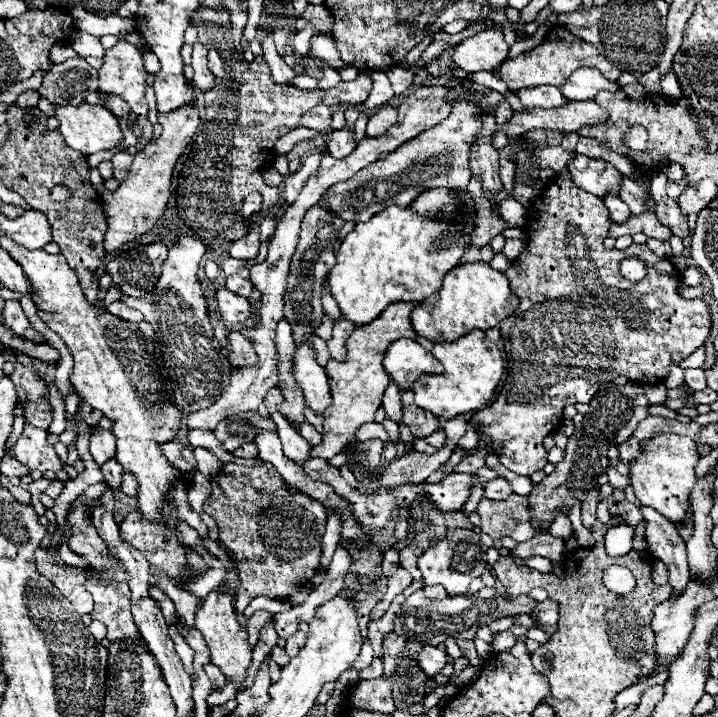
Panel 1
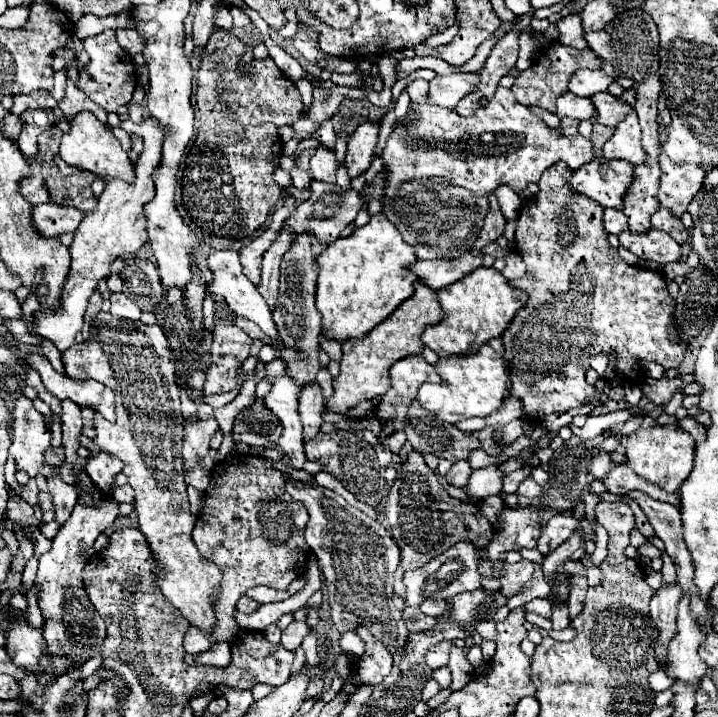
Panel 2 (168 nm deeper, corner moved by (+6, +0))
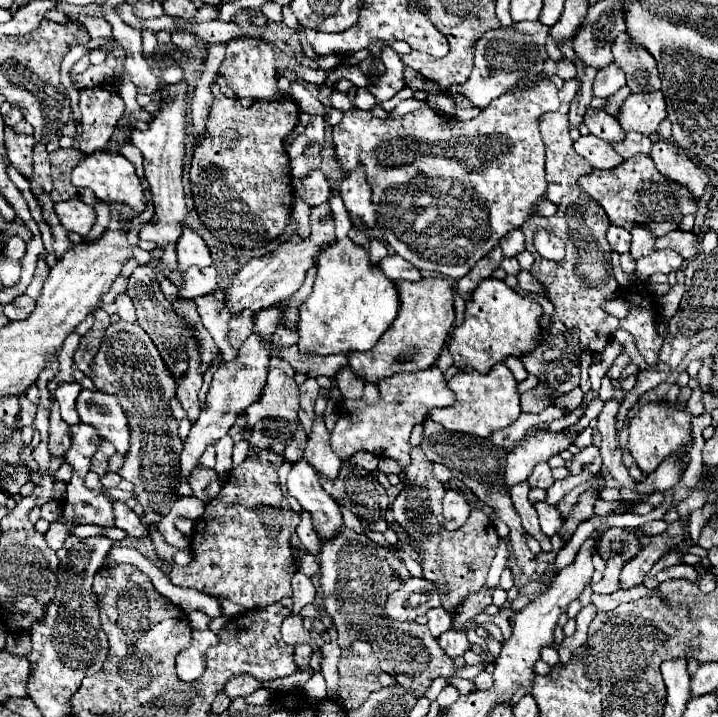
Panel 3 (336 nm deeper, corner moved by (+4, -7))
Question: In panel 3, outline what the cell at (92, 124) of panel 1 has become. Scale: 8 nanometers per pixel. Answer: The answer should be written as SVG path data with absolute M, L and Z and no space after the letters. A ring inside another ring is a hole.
M94 152L94 154L88 154L74 170L72 170L72 184L74 186L84 186L84 188L90 188L96 198L100 202L106 202L106 204L124 204L130 208L128 214L120 214L120 224L124 228L124 232L130 230L130 220L140 216L144 210L146 210L146 200L144 200L144 192L142 192L142 184L140 184L140 178L136 176L136 170L134 170L134 164L128 162L122 154L116 154L116 152Z

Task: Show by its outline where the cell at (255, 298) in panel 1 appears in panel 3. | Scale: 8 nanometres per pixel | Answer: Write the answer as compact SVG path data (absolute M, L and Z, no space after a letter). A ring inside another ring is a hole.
M222 438L214 446L216 446L216 466L214 466L214 470L216 470L216 474L228 474L230 466L232 466L232 448L234 448L232 438Z

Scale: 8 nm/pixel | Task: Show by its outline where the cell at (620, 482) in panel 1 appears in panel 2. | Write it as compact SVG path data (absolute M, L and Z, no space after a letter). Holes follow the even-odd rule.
M616 465L610 475L604 479L604 487L608 489L608 493L612 495L628 495L630 491L638 489L638 491L644 491L648 493L652 499L658 499L658 501L666 501L666 503L672 503L678 507L678 501L680 501L680 493L666 493L664 489L658 489L658 485L650 485L648 481L642 481L638 475L634 475L634 471L630 471L626 465Z

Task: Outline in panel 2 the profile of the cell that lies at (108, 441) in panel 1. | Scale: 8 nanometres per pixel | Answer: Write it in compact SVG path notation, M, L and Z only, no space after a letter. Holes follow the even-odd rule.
M100 451L96 455L90 455L86 461L86 473L90 475L90 479L94 481L94 485L104 493L104 495L112 495L110 483L114 479L116 473L122 471L122 461L118 461L114 455Z

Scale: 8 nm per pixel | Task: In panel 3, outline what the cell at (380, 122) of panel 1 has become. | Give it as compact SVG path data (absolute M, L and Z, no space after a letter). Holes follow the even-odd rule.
M358 166L356 170L352 170L350 176L344 178L340 186L340 196L344 200L346 212L354 228L372 230L376 226L376 214L372 206L372 188L364 178L364 168Z

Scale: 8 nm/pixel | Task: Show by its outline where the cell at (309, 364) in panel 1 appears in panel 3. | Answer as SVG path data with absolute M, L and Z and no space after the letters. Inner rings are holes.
M316 418L312 434L304 450L304 460L312 464L312 468L316 468L318 474L334 480L342 468L342 460L332 452L328 440L330 440L330 432L326 430L324 420Z

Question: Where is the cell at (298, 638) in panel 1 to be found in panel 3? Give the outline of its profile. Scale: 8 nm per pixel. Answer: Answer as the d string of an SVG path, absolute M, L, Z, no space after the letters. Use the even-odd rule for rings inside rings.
M290 614L282 622L282 636L284 636L284 642L290 644L290 646L310 640L310 632L302 626L302 616L300 614Z

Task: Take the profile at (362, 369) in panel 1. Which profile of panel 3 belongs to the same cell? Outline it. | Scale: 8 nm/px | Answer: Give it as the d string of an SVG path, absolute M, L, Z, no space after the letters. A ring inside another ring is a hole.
M420 278L416 282L398 280L394 284L400 296L400 312L396 320L372 350L348 354L352 372L368 382L376 382L378 378L386 378L402 370L412 372L430 368L446 346L450 328L454 324L454 290L446 278Z

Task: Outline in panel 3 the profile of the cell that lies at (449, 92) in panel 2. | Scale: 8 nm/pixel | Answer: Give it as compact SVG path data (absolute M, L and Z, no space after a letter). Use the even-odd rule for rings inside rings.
M514 22L508 28L496 28L492 32L486 32L478 42L474 52L478 52L474 70L466 84L452 86L450 94L466 94L476 108L486 108L496 96L502 96L504 92L518 86L522 78L536 80L544 72L544 62L548 60L546 52L546 38L548 38L548 26L536 22Z

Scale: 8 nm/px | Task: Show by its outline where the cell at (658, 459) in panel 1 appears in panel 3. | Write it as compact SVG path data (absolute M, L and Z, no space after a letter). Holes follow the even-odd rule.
M664 400L648 402L638 408L636 416L630 420L628 432L630 432L628 440L630 454L634 456L638 468L644 474L652 474L658 468L658 464L672 452L682 456L686 450L692 448L692 414L688 406L682 404L666 404Z

